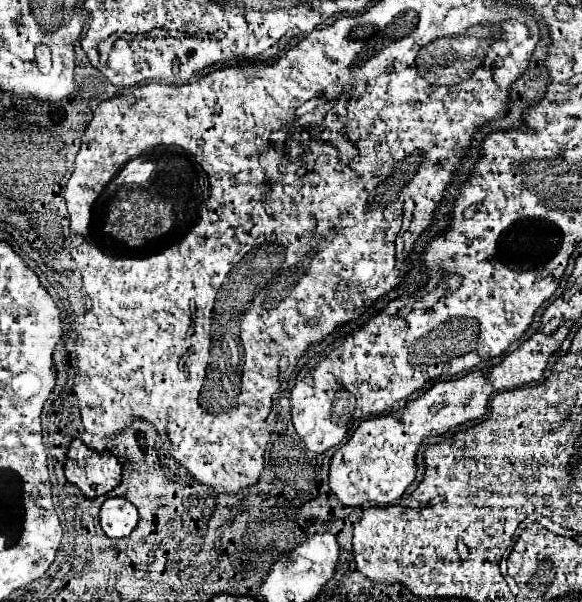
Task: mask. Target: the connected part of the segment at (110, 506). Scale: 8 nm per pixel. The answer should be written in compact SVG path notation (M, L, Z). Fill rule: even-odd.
M108 497L100 511L100 523L108 537L128 537L138 525L138 511L124 497Z

